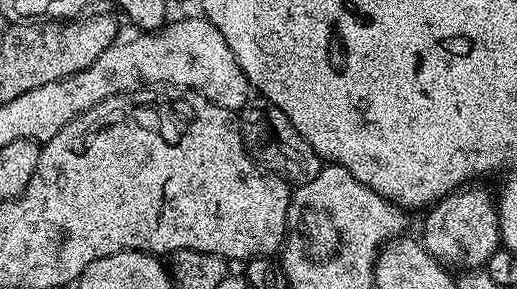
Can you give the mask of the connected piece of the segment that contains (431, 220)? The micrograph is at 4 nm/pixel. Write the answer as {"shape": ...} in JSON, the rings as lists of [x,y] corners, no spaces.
{"shape":[[[471,184],[456,190],[454,194],[446,194],[426,214],[421,235],[422,246],[447,268],[460,266],[458,269],[463,272],[478,271],[486,267],[493,252],[501,249],[497,198],[483,184]]]}

